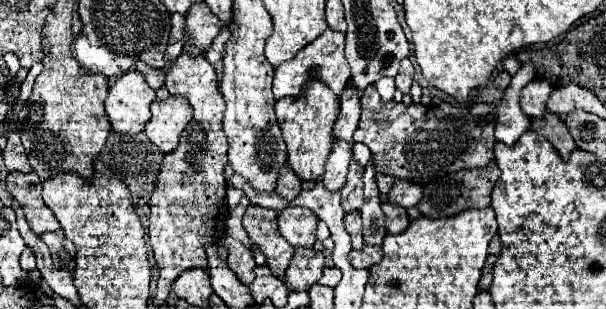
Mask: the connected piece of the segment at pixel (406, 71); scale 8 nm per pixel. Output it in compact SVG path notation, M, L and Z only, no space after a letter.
M404 58L404 60L400 62L400 70L398 70L398 74L396 74L396 88L398 88L402 94L406 94L406 92L410 92L412 82L414 82L414 66L412 66L412 62L410 62L408 58Z

